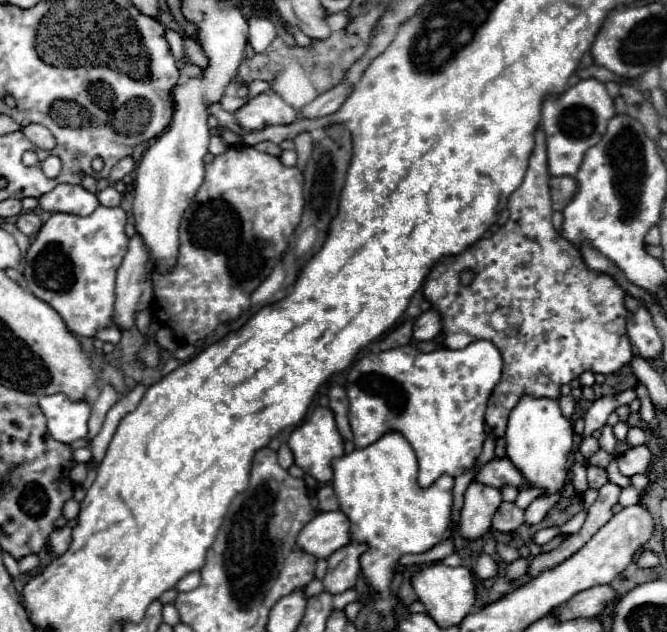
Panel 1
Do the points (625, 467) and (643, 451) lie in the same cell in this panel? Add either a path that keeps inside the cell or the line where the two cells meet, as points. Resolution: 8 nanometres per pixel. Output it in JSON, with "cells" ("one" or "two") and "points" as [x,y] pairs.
{"cells":"one","points":[[636,462]]}

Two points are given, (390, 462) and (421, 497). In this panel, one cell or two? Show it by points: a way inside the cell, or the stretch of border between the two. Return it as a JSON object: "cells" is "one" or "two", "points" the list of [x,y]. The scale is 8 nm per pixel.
{"cells":"one","points":[[388,470]]}

